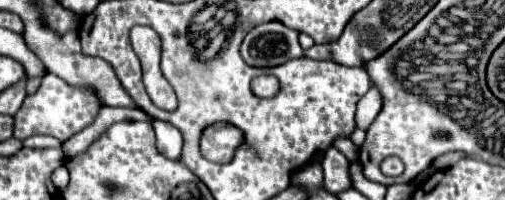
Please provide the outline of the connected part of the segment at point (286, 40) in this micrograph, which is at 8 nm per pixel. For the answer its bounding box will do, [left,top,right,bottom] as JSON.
[241,28,311,66]

